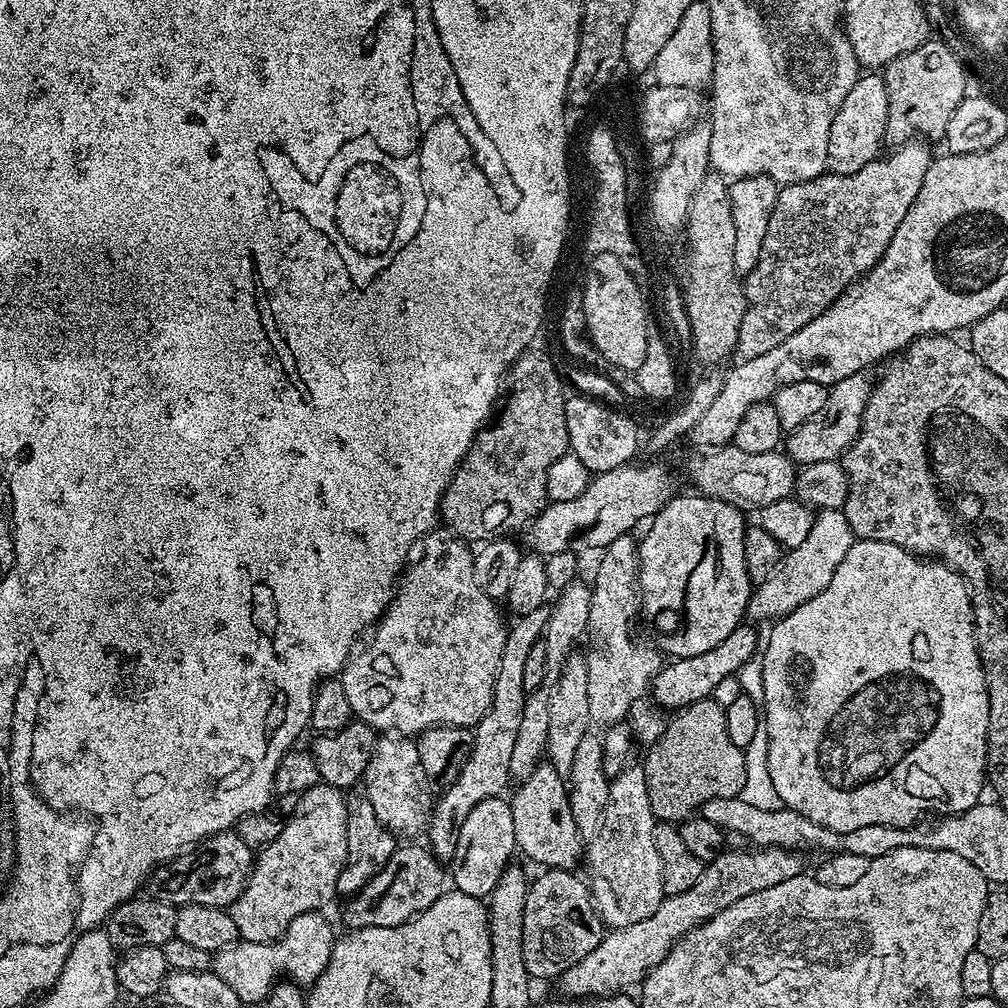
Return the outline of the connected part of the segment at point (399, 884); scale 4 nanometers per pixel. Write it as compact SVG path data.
M416 842L397 847L376 875L371 876L347 901L344 920L349 929L370 926L398 926L425 912L446 890L446 868L427 847L419 848Z

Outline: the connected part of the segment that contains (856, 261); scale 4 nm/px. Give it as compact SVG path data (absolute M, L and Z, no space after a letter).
M924 142L902 144L889 151L892 152L889 156L881 155L849 176L815 176L806 182L783 185L777 191L758 260L742 280L748 309L736 339L735 351L740 352L740 360L758 358L758 354L766 354L766 350L786 342L794 330L802 330L806 322L825 312L855 280L879 262L894 230L898 230L906 210L910 210L918 190L922 190L922 178L934 159L934 152L927 147L931 148Z

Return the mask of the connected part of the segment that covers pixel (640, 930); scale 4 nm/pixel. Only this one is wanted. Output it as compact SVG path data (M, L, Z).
M753 847L751 850L723 851L718 858L705 863L702 874L690 890L682 894L665 896L664 901L650 914L650 918L642 918L642 922L634 922L625 928L611 929L578 962L578 966L570 966L558 977L558 985L565 997L573 998L579 992L585 992L588 998L599 998L609 994L628 990L628 987L639 985L645 975L677 942L692 928L704 924L714 914L722 914L726 906L734 906L738 898L746 898L746 894L754 894L758 890L767 890L769 886L778 886L778 882L786 882L789 878L801 875L805 871L804 860L799 851L791 848Z

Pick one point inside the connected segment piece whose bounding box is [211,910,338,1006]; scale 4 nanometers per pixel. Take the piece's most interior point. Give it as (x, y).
(303, 952)

